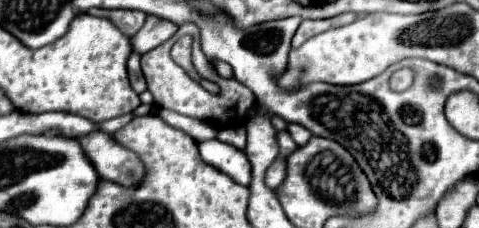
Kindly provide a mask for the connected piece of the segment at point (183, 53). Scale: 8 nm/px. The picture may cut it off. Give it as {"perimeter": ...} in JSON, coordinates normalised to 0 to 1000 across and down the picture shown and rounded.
{"perimeter":[[[382,158],[365,184],[361,219],[357,219],[357,254],[407,351],[420,351],[420,333],[407,316],[403,281],[399,281],[399,158]]]}

